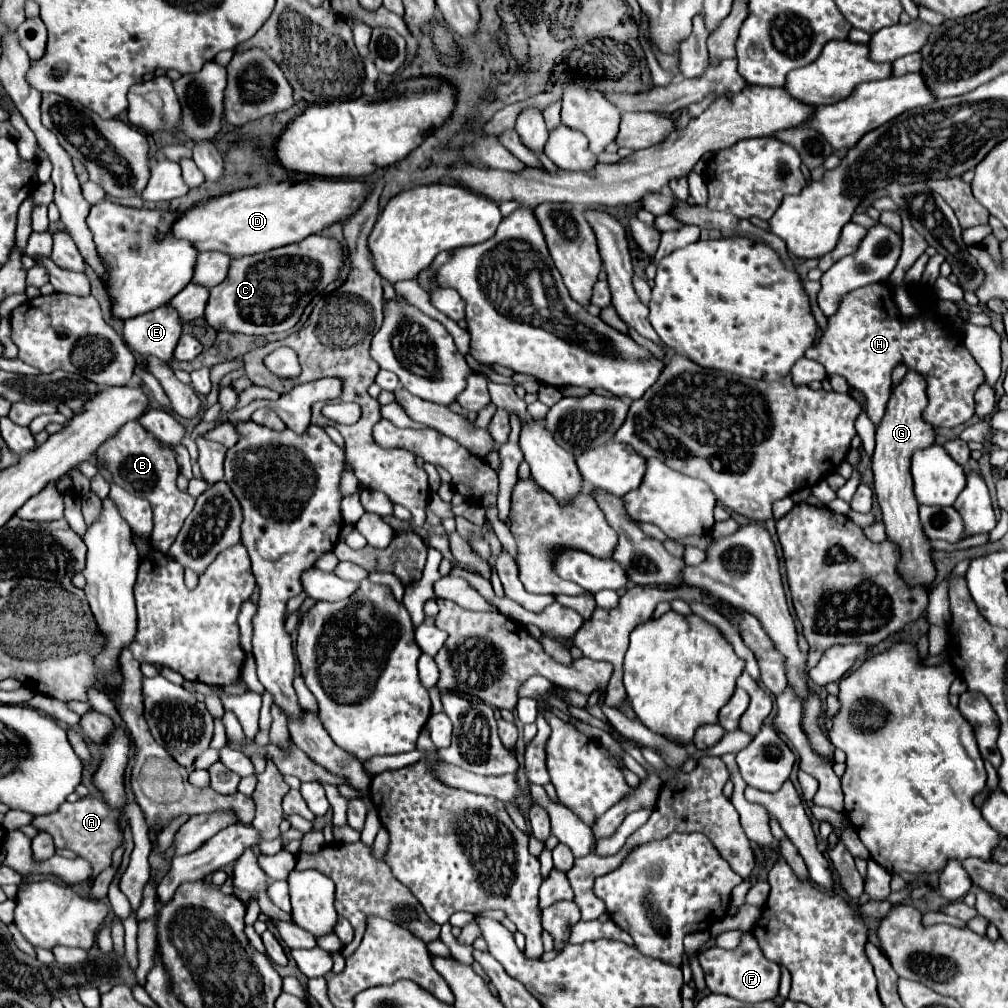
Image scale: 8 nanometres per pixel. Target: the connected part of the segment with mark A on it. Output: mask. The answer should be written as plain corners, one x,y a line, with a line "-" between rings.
93,796
81,798
75,804
65,802
59,806
59,810
55,810
51,814
37,816
33,820
33,826
43,832
49,832
55,840
55,848
69,848
75,854
79,854
81,858
89,860
93,864
91,880
95,880
95,876
109,866
111,854
119,846
123,846
123,832
119,828
119,810
109,808
103,800
93,798

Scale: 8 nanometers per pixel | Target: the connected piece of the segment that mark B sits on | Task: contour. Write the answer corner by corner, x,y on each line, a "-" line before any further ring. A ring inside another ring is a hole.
127,422
127,426
121,428
121,434
115,434
113,438
109,438
109,442
105,442
105,446
101,446
101,450
97,450
95,466
109,470
117,486
121,486
127,492
133,492
135,496
145,498
151,504
155,522
151,546
157,546
157,550
167,554
185,518
191,514
195,506
195,500
177,488
175,480
179,468
175,462
173,448
153,438
139,422

